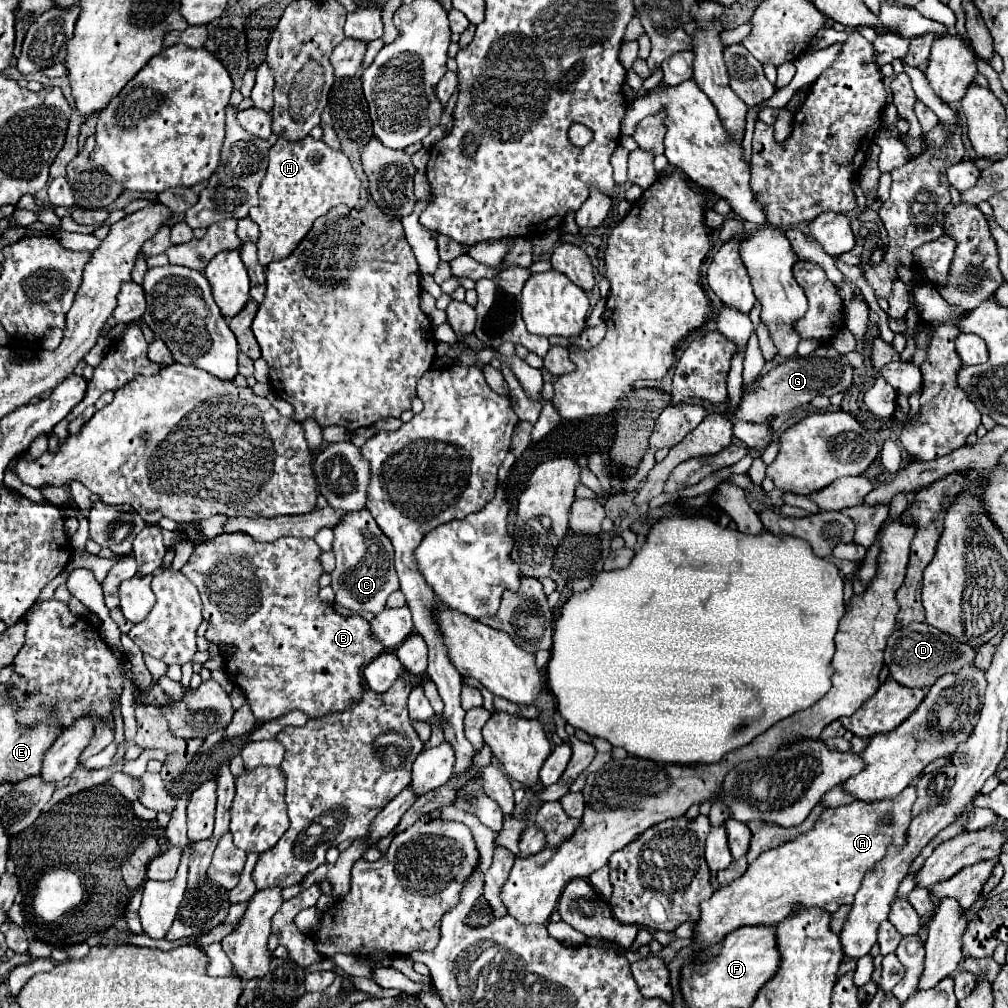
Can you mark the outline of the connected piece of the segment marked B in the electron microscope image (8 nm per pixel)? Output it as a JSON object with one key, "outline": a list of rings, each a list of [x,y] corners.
{"outline":[[[223,533],[223,535],[217,535],[215,539],[207,539],[203,541],[201,545],[195,545],[193,549],[193,555],[191,559],[183,565],[181,573],[199,589],[201,593],[201,601],[203,601],[203,619],[209,623],[209,629],[207,629],[207,639],[213,641],[215,645],[233,645],[237,651],[229,655],[229,659],[225,659],[225,671],[227,675],[231,677],[231,681],[235,685],[239,685],[247,699],[249,699],[249,705],[251,705],[251,711],[257,719],[263,719],[263,721],[273,721],[281,715],[285,715],[287,711],[293,711],[293,709],[301,709],[305,711],[311,719],[313,717],[321,717],[329,711],[339,711],[339,709],[347,709],[353,701],[357,701],[363,693],[363,669],[365,665],[369,665],[369,661],[373,661],[381,651],[383,651],[383,643],[377,641],[377,637],[373,637],[369,633],[371,629],[371,623],[367,619],[363,619],[361,615],[353,615],[353,617],[343,617],[339,615],[331,605],[323,603],[319,599],[319,587],[317,587],[317,579],[319,575],[323,573],[321,565],[319,565],[319,555],[321,555],[321,549],[317,547],[317,543],[313,539],[303,539],[303,537],[279,537],[277,541],[273,543],[257,543],[253,541],[253,537],[249,537],[247,533]]]}

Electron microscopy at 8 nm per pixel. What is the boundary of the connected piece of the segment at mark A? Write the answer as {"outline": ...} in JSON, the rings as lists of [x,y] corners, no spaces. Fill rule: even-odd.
{"outline":[[[909,785],[901,791],[901,797],[893,801],[881,801],[877,805],[853,801],[843,807],[825,809],[809,833],[779,845],[777,849],[765,851],[737,881],[719,887],[709,901],[701,903],[701,919],[697,921],[693,939],[703,945],[697,951],[711,949],[711,955],[715,957],[727,933],[745,925],[773,927],[797,905],[821,907],[829,913],[835,913],[843,903],[851,905],[865,873],[873,871],[877,863],[885,859],[889,845],[897,849],[907,845],[915,797],[917,789]]]}

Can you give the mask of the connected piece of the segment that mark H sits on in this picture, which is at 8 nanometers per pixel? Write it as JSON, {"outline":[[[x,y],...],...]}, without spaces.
{"outline":[[[311,135],[301,141],[279,137],[269,151],[269,167],[259,187],[259,205],[249,213],[261,229],[257,241],[261,265],[267,267],[271,261],[279,261],[289,255],[307,235],[313,221],[327,209],[339,203],[355,207],[359,203],[359,193],[361,181],[343,151],[335,151],[323,139],[313,139]]]}

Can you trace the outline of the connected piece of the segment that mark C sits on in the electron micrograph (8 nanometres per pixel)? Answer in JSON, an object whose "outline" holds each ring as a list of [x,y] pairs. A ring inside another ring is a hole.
{"outline":[[[369,509],[349,511],[333,527],[333,555],[337,557],[337,567],[331,573],[331,587],[335,591],[335,607],[347,607],[353,611],[381,613],[385,609],[387,597],[399,589],[399,579],[395,571],[395,551],[389,537],[377,527]]]}

